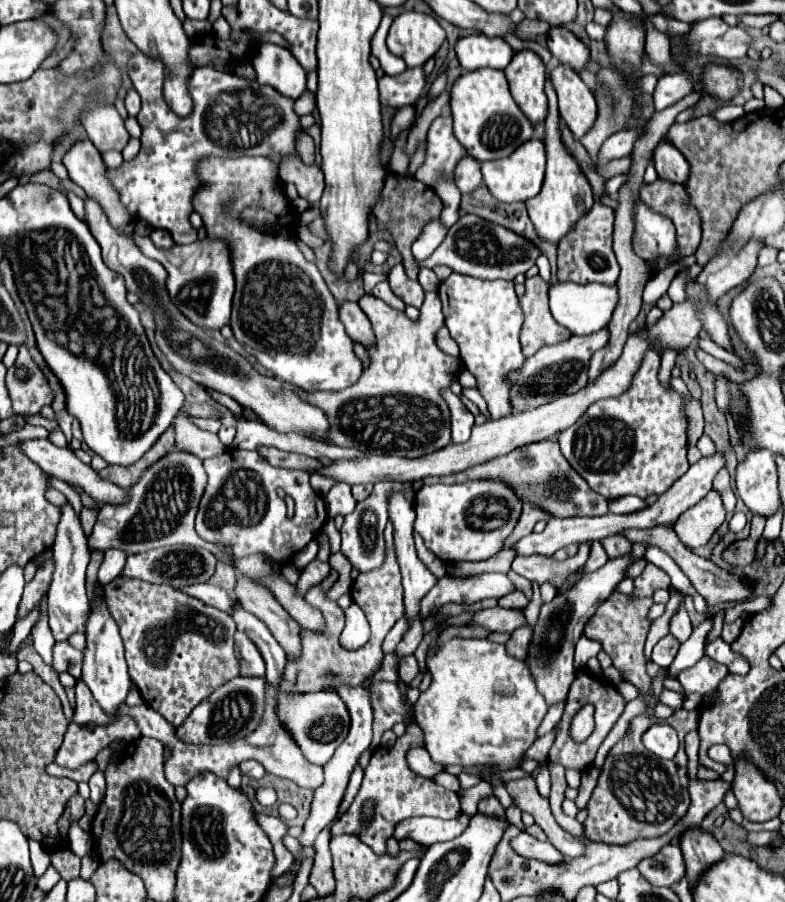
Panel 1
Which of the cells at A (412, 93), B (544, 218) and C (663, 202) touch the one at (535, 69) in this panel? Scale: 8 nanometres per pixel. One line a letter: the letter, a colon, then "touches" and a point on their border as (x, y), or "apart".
A: apart
B: touches (546, 98)
C: apart

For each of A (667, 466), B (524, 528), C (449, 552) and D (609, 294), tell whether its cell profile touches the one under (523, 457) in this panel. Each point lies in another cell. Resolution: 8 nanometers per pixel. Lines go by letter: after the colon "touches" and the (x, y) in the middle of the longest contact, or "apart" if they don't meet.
A: touches (578, 472)
B: touches (537, 507)
C: touches (479, 479)
D: apart

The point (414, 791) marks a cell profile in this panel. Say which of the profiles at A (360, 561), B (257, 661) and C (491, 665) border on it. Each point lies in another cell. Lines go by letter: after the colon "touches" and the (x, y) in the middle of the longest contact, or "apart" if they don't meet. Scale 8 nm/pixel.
A: apart
B: apart
C: touches (421, 731)

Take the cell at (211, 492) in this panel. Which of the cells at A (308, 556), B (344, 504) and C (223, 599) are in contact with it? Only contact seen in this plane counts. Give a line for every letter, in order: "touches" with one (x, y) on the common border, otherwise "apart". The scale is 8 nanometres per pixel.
A: touches (302, 549)
B: touches (326, 506)
C: apart

